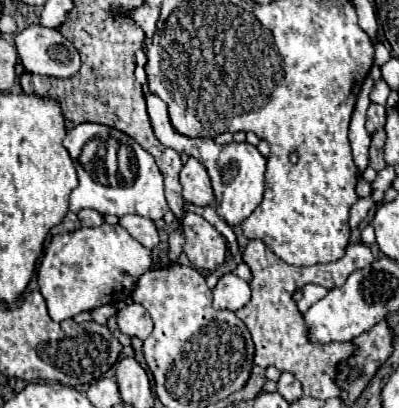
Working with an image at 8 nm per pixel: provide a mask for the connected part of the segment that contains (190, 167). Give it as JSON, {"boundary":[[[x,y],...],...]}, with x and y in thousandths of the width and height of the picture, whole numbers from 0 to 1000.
{"boundary":[[[474,385],[474,395],[454,414],[449,439],[454,439],[464,493],[484,502],[534,502],[539,498],[524,424],[494,390]]]}

